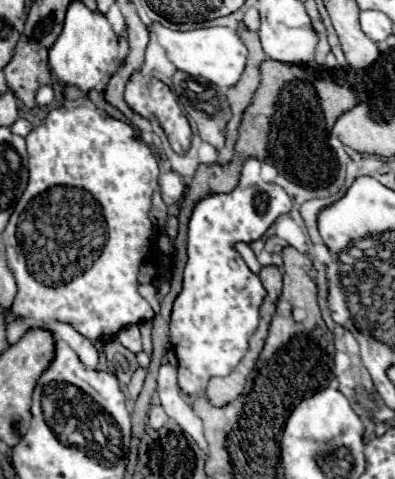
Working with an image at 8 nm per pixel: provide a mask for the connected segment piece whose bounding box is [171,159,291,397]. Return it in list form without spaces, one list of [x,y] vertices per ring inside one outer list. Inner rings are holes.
[[[247,159],[241,169],[239,185],[231,193],[215,193],[201,199],[189,219],[189,239],[187,239],[187,265],[183,271],[183,287],[171,309],[171,345],[179,361],[179,389],[189,395],[203,395],[207,381],[215,375],[229,375],[237,363],[247,353],[251,335],[259,325],[259,307],[265,297],[265,287],[259,275],[251,273],[241,255],[235,249],[237,241],[257,241],[265,235],[271,223],[291,211],[289,195],[273,183],[265,183],[259,177],[261,161]]]

